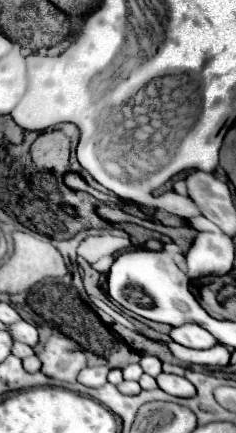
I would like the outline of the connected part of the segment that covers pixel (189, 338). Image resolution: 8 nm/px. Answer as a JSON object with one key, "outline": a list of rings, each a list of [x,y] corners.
{"outline":[[[183,324],[179,328],[171,328],[169,336],[171,340],[187,348],[211,348],[217,344],[217,340],[197,324]]]}

